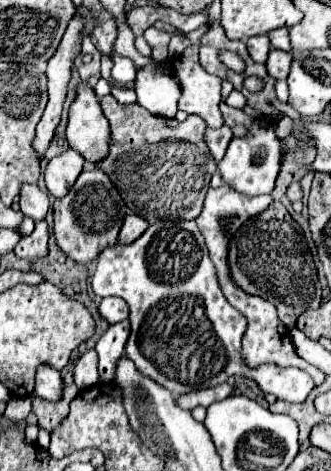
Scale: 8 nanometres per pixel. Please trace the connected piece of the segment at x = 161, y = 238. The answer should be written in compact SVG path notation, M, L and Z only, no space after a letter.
M157 221L137 241L129 245L115 243L101 251L97 271L93 275L93 293L99 297L115 295L129 305L131 335L125 345L125 355L145 377L151 377L155 383L169 389L175 397L189 393L191 389L215 387L235 375L255 381L263 393L271 393L287 403L303 403L315 387L312 378L295 367L267 363L259 365L259 369L247 369L241 351L241 339L247 331L247 317L243 317L223 297L215 265L195 221Z

